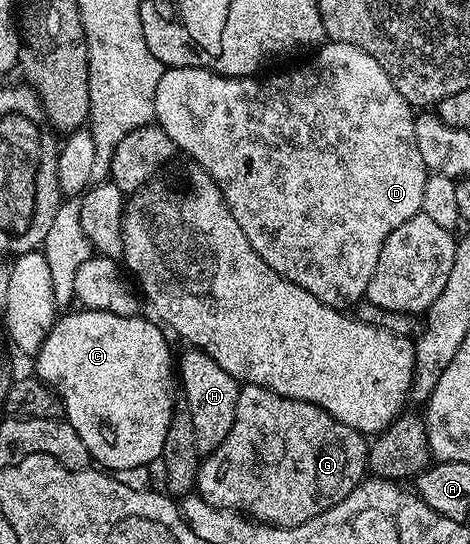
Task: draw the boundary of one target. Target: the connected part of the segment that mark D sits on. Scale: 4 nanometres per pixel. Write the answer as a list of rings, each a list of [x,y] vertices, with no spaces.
[[[327,41],[311,57],[308,63],[303,63],[292,71],[279,71],[268,79],[218,75],[204,67],[166,68],[161,81],[157,83],[154,122],[175,142],[180,152],[192,155],[199,162],[198,166],[210,173],[221,189],[237,225],[241,225],[245,237],[249,237],[249,245],[257,249],[257,253],[274,271],[293,281],[293,285],[301,285],[305,293],[313,293],[313,297],[317,297],[317,301],[325,305],[351,309],[366,296],[373,269],[377,269],[377,257],[381,257],[381,245],[385,245],[385,237],[389,237],[389,233],[393,233],[397,225],[405,225],[409,217],[422,212],[421,197],[425,193],[425,181],[429,172],[417,149],[415,115],[411,104],[405,101],[405,97],[401,97],[401,93],[397,93],[393,81],[389,81],[389,73],[385,73],[385,69],[381,69],[381,65],[377,65],[377,61],[369,57],[369,53],[357,49],[357,45]]]

